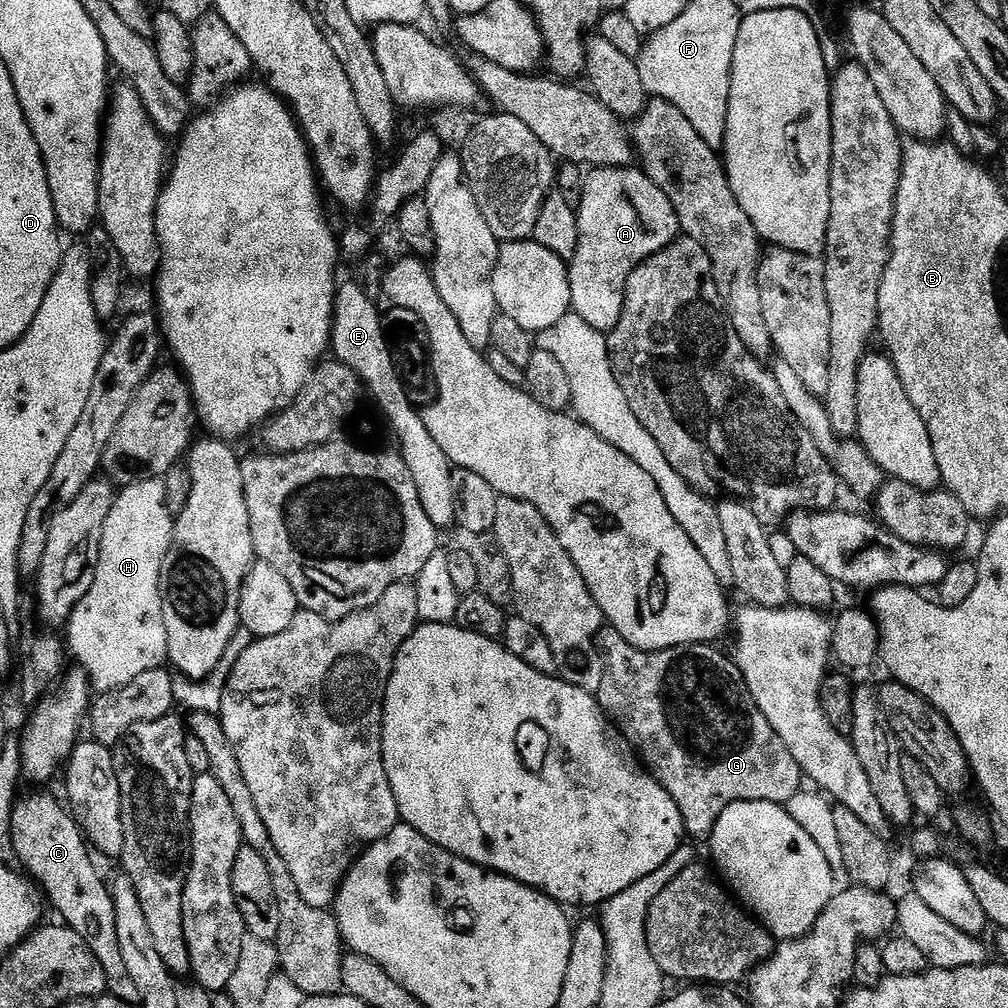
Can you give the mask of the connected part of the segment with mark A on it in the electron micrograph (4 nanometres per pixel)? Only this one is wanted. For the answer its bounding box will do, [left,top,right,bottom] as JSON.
[568,167,681,333]

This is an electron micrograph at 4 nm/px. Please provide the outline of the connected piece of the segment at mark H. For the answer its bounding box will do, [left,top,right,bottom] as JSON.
[66,482,174,693]

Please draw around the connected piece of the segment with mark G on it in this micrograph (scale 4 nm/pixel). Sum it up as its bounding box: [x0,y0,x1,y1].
[596,626,802,837]

